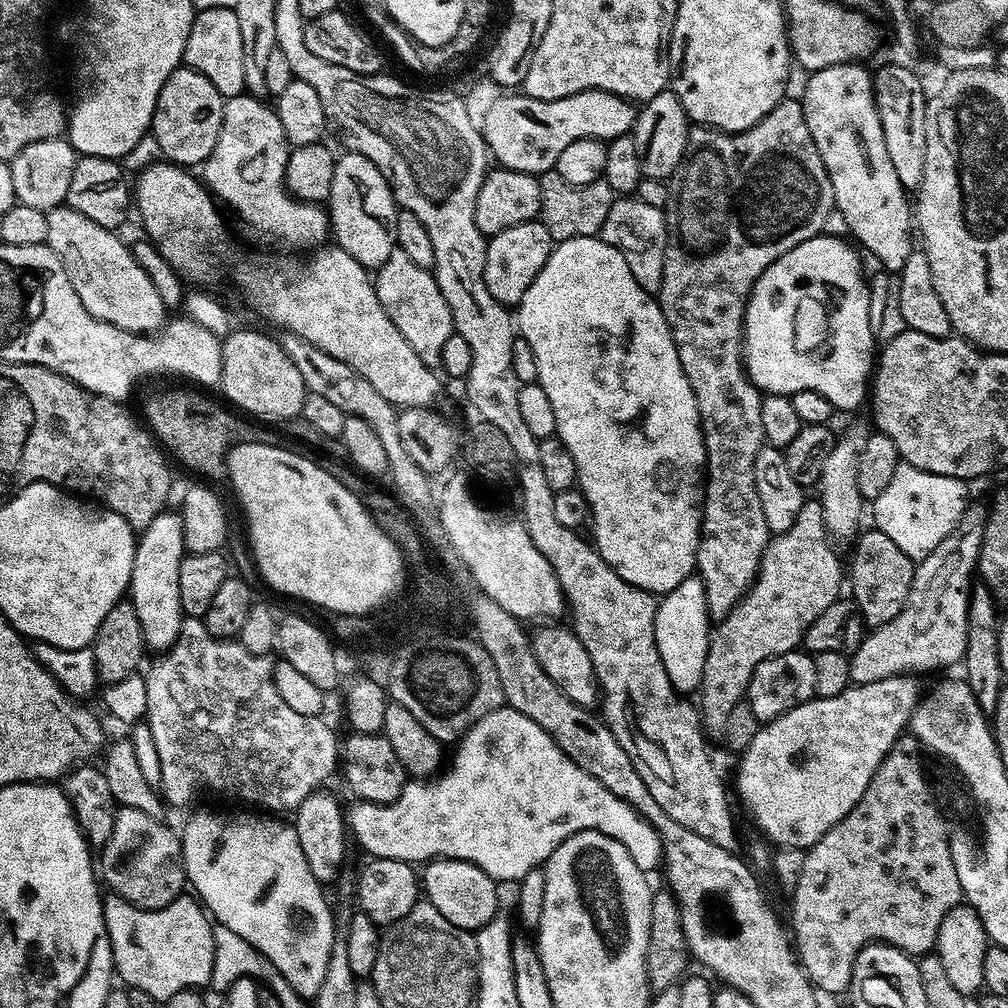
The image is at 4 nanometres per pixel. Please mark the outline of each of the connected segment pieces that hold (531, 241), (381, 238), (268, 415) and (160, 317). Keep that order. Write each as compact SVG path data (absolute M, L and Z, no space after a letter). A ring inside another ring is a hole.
M539 219L527 220L525 224L510 226L510 230L502 230L502 234L491 237L487 245L484 259L486 290L494 294L499 304L520 305L526 290L530 290L534 278L538 278L552 253L554 241L550 230L546 230L546 226L540 223Z
M341 151L334 166L334 183L326 201L326 211L330 221L330 232L335 243L350 258L354 258L364 268L375 270L390 258L396 247L396 213L398 205L392 196L382 170L357 152Z
M236 328L223 337L222 378L218 388L224 391L223 399L229 405L264 422L292 420L295 416L297 419L304 410L306 391L294 362L287 357L279 339L271 340L266 333L255 332L252 328Z
M67 206L52 208L46 222L47 245L62 262L70 278L70 286L82 298L82 306L102 322L110 322L122 330L156 334L166 323L166 309L148 273L135 260L131 247L119 240L111 228L90 222L86 214Z

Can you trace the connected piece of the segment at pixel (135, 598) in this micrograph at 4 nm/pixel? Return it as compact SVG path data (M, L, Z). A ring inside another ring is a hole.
M175 511L161 512L148 528L139 533L132 567L130 602L134 610L138 610L138 622L142 622L145 645L151 651L153 648L156 654L167 652L181 639L180 627L186 623L182 598L178 598L178 570L185 555L182 515Z

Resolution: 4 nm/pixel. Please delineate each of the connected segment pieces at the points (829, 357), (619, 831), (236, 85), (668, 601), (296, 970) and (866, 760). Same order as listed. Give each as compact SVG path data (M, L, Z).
M821 234L810 238L806 242L802 242L798 246L794 246L794 250L782 254L782 258L774 261L760 275L758 282L752 288L751 294L748 295L748 305L744 311L742 351L744 354L744 370L748 373L752 383L760 389L761 393L777 392L783 396L791 396L792 393L798 390L818 390L818 394L822 394L832 403L833 409L840 411L841 408L844 412L854 411L863 400L865 403L866 397L870 392L869 380L874 372L874 348L872 352L874 330L870 326L870 284L866 276L864 280L864 268L860 265L859 255L861 256L861 253L847 239Z
M507 706L498 707L465 732L455 748L452 761L450 756L443 771L431 778L409 779L394 802L375 804L361 800L353 803L352 809L347 809L347 829L351 837L369 852L369 857L378 860L394 858L413 866L433 858L465 860L481 868L494 881L518 882L547 862L563 840L579 832L594 830L622 842L638 870L652 874L655 868L657 871L661 867L664 851L654 826L650 826L634 806L610 794L598 778L590 778L590 774L573 762L542 726L530 722L526 714Z
M235 8L202 9L197 11L194 22L190 26L190 38L186 38L186 50L183 63L193 68L202 78L210 78L210 86L218 90L222 97L238 96L245 91L244 67L242 59L242 33L238 27L238 14Z
M689 576L661 597L655 616L655 645L658 646L671 685L678 694L688 696L699 689L711 629L712 619L706 606L705 587L698 576Z
M220 812L194 813L185 822L184 832L182 831L182 839L180 841L180 849L184 855L184 875L190 888L193 888L191 891L195 893L209 917L217 925L238 934L239 938L244 939L253 950L259 952L267 963L273 964L279 970L282 978L286 978L286 982L290 982L290 986L294 986L294 990L298 990L301 998L312 1002L315 1001L318 992L322 990L322 982L326 979L326 966L330 962L330 954L332 953L334 942L338 939L336 920L332 917L332 908L328 905L327 898L324 897L325 889L322 887L320 881L314 878L314 874L310 874L310 866L306 866L306 854L302 854L302 842L298 842L298 834L295 827L291 823L283 824L280 821L283 819L273 818L268 814L256 815L260 816L251 816L248 812L240 812L236 816L236 820L231 820L230 817L223 816Z
M905 674L882 678L882 682L849 686L837 697L810 699L760 727L754 742L739 757L736 792L748 807L753 822L764 831L765 841L781 848L807 850L854 810L894 742L911 725L912 711L922 699L922 687L916 680L919 679L915 675Z

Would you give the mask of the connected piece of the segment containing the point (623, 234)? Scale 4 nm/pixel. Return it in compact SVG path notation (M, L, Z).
M616 198L610 206L610 214L606 214L606 222L602 226L599 237L610 246L614 246L626 258L626 266L630 266L630 274L642 286L642 290L659 293L662 282L662 266L664 251L668 241L668 221L663 208L649 206L638 198Z

